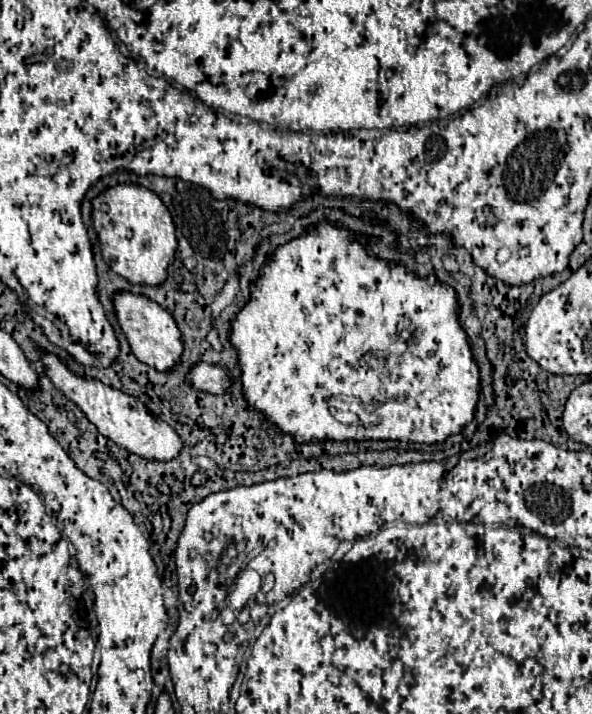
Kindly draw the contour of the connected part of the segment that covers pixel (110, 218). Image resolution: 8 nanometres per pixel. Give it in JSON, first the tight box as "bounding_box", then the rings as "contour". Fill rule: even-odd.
{"bounding_box":[92,185,176,285],"contour":[[[116,185],[106,189],[92,203],[94,229],[108,267],[126,281],[132,281],[132,285],[162,285],[168,279],[172,253],[176,253],[176,229],[160,197],[146,187]]]}

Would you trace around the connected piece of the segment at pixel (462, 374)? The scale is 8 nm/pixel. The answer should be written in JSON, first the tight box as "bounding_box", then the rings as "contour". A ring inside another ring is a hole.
{"bounding_box":[232,223,480,443],"contour":[[[328,223],[318,225],[314,231],[308,231],[304,237],[298,237],[284,247],[278,247],[276,255],[270,263],[266,263],[262,277],[256,285],[252,285],[252,299],[250,303],[238,313],[232,323],[232,345],[240,351],[240,369],[242,369],[242,383],[244,383],[244,397],[254,411],[264,413],[272,423],[276,423],[284,433],[292,435],[298,443],[304,441],[344,441],[344,439],[400,439],[400,441],[416,441],[416,443],[440,443],[448,435],[458,433],[466,423],[472,421],[478,389],[480,389],[480,375],[478,365],[472,359],[470,343],[466,333],[462,331],[456,315],[456,293],[454,289],[440,285],[434,275],[428,279],[418,279],[408,275],[402,267],[388,267],[384,261],[374,259],[366,253],[360,243],[350,243],[348,233],[344,229],[336,229]],[[330,409],[352,411],[360,417],[360,423],[344,425],[334,419]]]}

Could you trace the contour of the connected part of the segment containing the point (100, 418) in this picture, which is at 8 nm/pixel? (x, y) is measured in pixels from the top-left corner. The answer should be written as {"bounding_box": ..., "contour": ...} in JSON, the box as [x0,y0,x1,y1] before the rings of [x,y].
{"bounding_box":[42,353,182,461],"contour":[[[44,353],[42,363],[44,363],[46,373],[52,379],[52,383],[84,411],[88,421],[94,423],[104,437],[114,441],[118,447],[122,447],[138,457],[144,457],[148,461],[172,461],[180,455],[182,439],[178,437],[178,433],[168,423],[164,423],[162,419],[152,415],[138,399],[134,399],[118,389],[112,389],[100,381],[84,379],[84,377],[70,373],[56,355]]]}

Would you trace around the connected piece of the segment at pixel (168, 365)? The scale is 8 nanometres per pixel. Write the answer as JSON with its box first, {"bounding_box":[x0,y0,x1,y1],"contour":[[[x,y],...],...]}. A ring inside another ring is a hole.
{"bounding_box":[114,293,184,371],"contour":[[[132,293],[114,295],[114,307],[116,307],[116,317],[120,321],[120,327],[132,347],[132,353],[142,363],[154,367],[156,371],[168,371],[180,363],[180,357],[184,353],[182,333],[166,309],[162,309],[158,303],[146,297],[138,297]]]}

